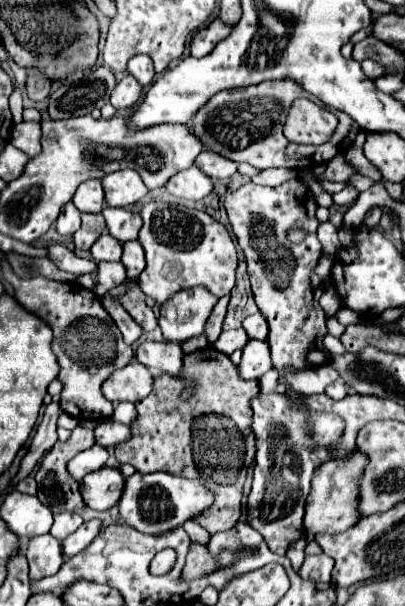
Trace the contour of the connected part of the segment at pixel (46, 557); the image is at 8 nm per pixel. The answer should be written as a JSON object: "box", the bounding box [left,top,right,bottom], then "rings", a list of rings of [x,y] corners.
{"box":[26,535,66,581],"rings":[[[40,535],[28,541],[26,559],[30,565],[30,579],[38,581],[44,579],[60,569],[66,561],[62,553],[62,543],[52,535]]]}

